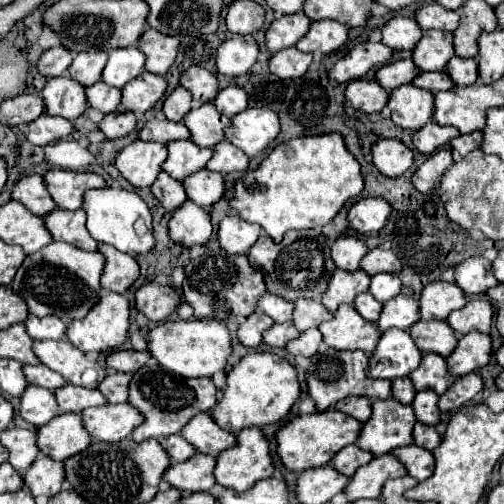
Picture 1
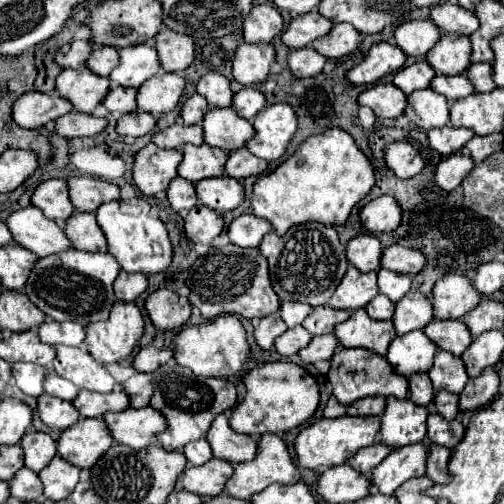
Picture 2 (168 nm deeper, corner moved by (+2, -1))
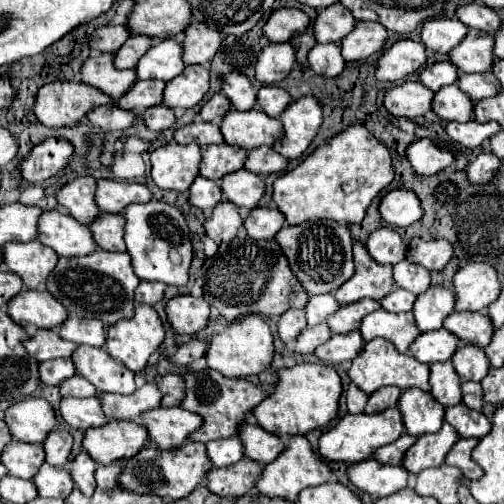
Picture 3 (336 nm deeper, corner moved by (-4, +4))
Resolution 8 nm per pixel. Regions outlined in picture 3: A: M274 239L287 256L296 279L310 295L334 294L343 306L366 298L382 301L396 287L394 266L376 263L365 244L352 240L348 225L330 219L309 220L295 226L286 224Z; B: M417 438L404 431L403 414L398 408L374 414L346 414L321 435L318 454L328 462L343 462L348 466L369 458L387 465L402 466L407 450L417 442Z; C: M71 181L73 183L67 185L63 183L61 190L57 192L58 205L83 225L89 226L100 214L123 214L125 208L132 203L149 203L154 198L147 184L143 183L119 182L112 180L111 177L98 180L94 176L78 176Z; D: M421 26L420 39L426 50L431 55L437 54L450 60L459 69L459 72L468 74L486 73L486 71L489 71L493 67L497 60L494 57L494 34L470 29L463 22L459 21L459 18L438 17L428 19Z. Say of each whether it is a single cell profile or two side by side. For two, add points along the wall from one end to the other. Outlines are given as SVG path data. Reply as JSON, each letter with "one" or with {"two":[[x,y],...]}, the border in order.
{"A":{"two":[[352,240],[351,254],[354,271],[334,293]]},"B":{"two":[[405,434],[402,434],[393,442],[381,446],[373,454],[374,457]]},"C":{"two":[[97,179],[94,199],[100,213]]},"D":{"two":[[470,29],[458,43],[446,57]]}}

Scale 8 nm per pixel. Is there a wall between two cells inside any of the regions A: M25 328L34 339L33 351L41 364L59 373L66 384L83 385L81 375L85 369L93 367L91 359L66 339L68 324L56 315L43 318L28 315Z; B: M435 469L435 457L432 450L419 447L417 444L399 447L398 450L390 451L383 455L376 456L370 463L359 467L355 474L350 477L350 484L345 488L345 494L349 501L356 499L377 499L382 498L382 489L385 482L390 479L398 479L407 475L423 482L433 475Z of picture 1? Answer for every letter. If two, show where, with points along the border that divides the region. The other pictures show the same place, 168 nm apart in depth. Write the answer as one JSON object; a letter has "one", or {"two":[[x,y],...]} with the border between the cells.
{"A":{"two":[[65,338],[46,338],[34,341]]},"B":{"two":[[389,452],[405,467],[408,474]]}}

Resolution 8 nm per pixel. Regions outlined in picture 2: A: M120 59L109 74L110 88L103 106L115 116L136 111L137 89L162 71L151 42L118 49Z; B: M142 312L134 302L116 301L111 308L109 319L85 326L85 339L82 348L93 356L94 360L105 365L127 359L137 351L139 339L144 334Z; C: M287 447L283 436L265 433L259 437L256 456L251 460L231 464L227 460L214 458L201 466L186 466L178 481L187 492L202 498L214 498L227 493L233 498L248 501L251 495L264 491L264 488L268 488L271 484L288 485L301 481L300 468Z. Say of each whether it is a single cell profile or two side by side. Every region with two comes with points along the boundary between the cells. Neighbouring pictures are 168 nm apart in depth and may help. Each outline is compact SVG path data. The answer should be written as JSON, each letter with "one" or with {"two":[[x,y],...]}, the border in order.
{"A":{"two":[[110,85],[124,86],[137,88]]},"B":"one","C":{"two":[[234,464],[232,473],[224,483],[224,492]]}}

